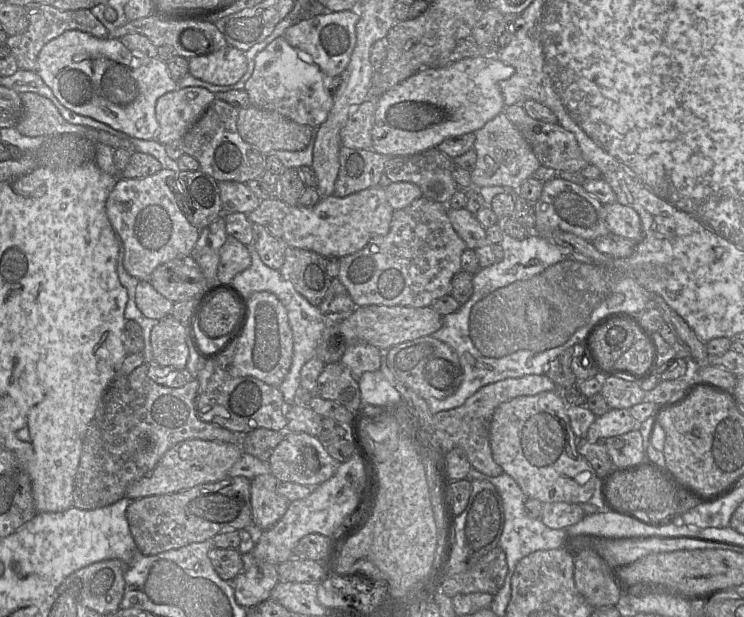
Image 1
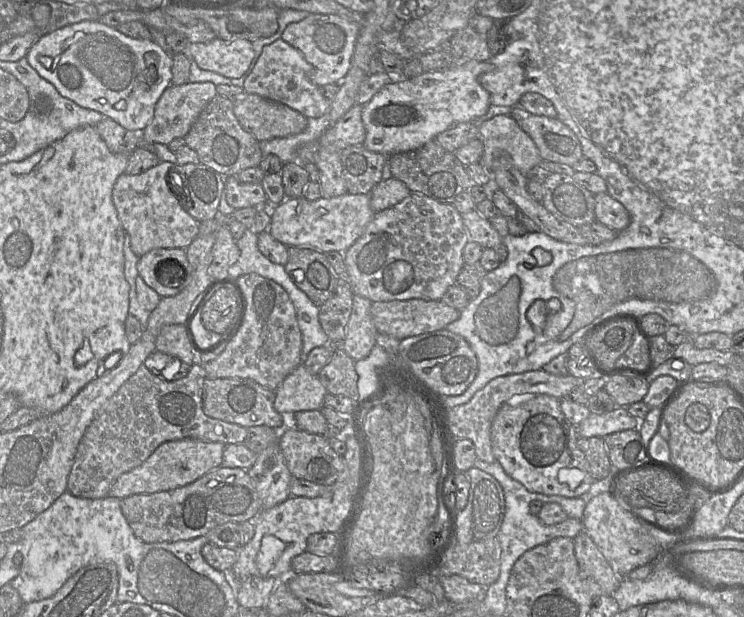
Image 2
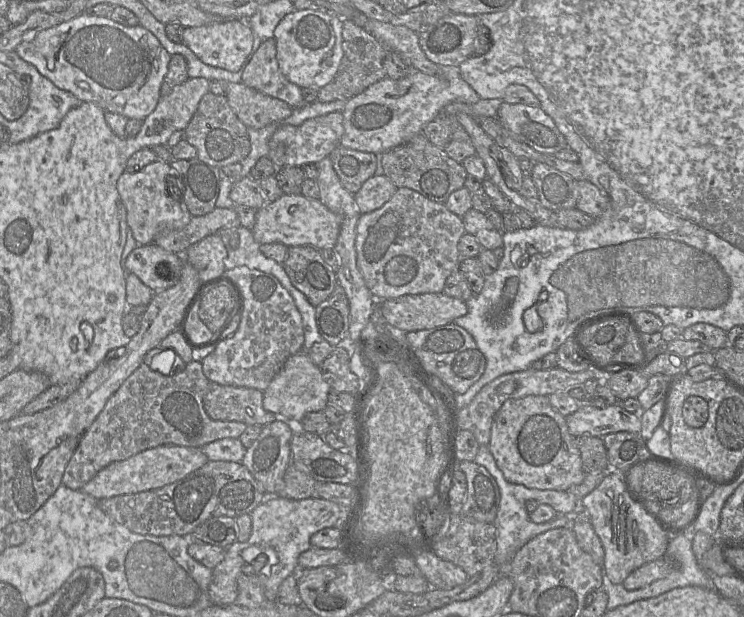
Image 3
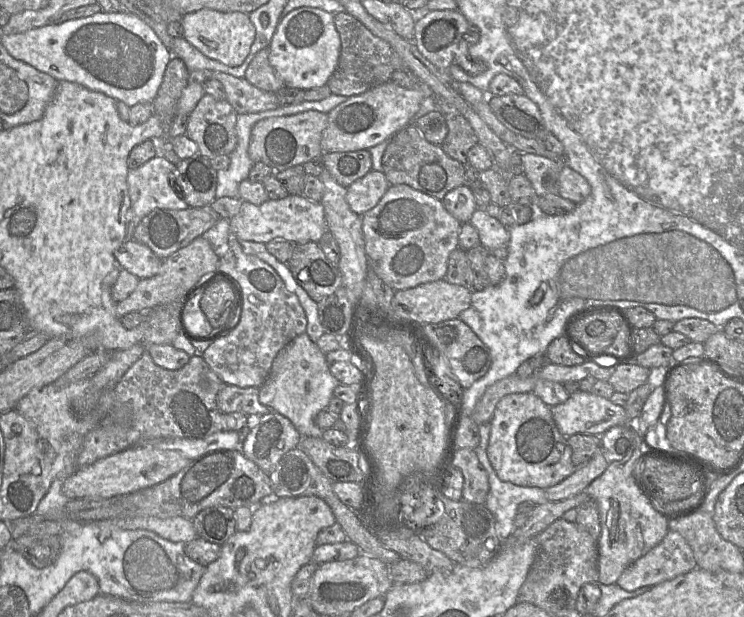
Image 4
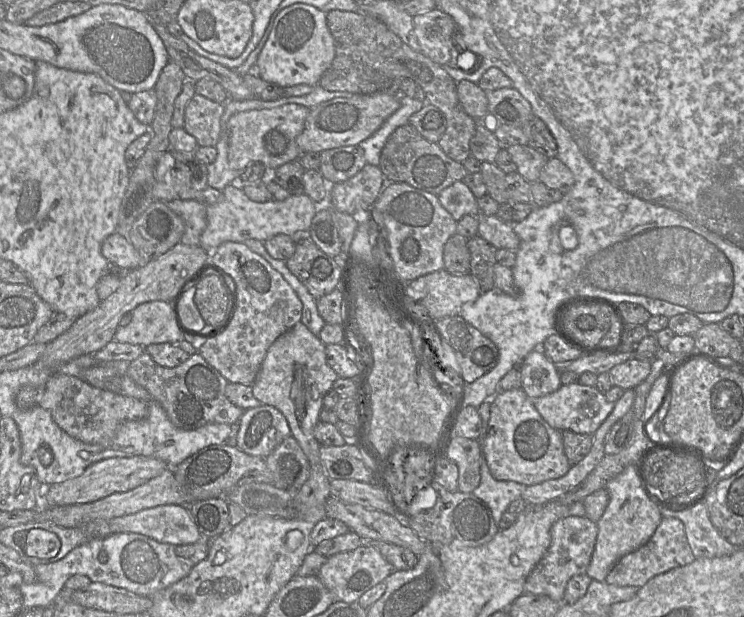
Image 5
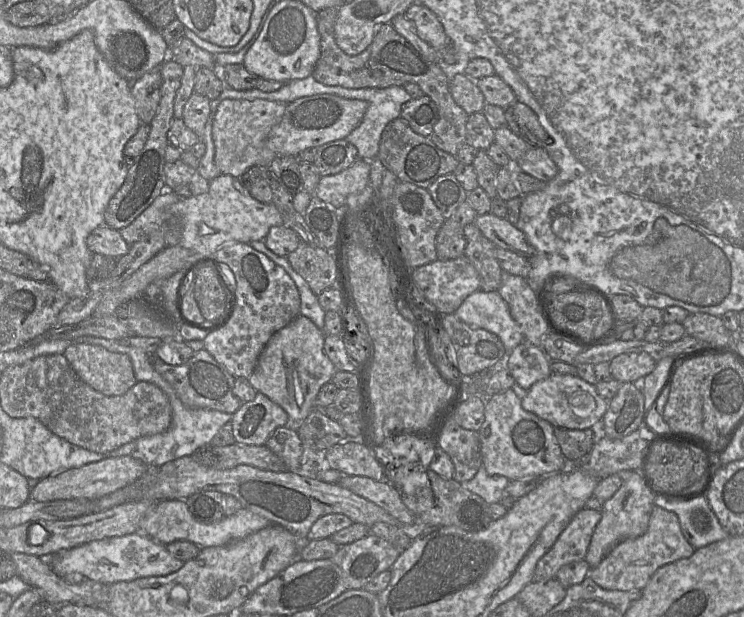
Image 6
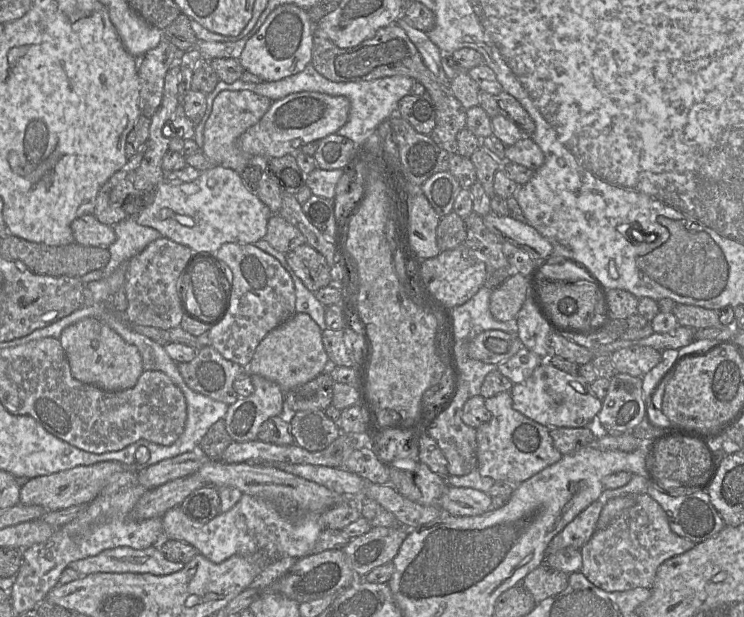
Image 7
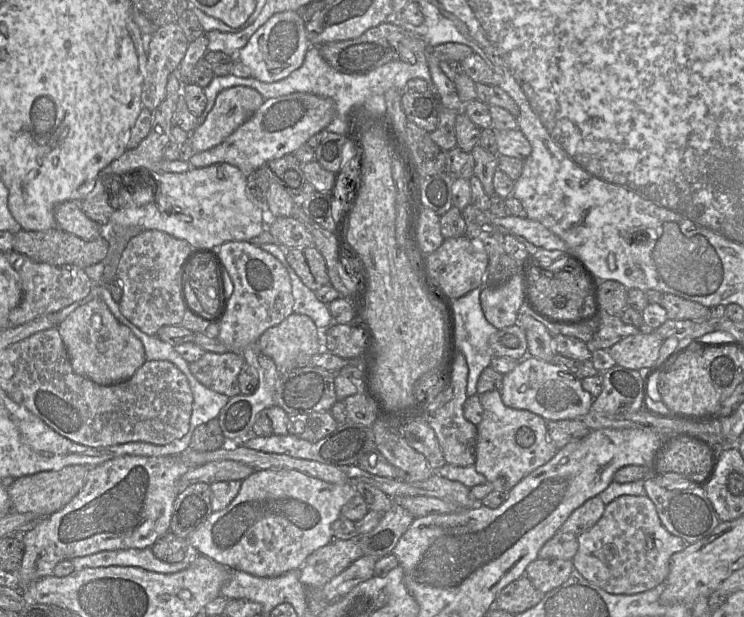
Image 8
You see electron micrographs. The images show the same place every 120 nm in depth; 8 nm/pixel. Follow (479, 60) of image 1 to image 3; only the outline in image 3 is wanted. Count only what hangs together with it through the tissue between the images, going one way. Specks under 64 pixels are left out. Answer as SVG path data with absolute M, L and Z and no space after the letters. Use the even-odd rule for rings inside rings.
M440 65L440 75L432 76L418 70L400 79L385 77L369 86L362 93L347 100L342 111L344 134L340 145L363 152L384 153L422 132L424 126L432 121L449 103L463 102L475 104L480 100L477 92L462 78L456 66Z

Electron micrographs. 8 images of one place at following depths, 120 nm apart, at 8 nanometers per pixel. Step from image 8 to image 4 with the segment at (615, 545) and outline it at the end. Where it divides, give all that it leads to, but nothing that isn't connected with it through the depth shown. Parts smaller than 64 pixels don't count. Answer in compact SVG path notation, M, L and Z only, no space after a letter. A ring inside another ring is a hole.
M669 530L658 545L623 571L616 584L626 591L634 591L671 580L696 567L693 550L686 539Z

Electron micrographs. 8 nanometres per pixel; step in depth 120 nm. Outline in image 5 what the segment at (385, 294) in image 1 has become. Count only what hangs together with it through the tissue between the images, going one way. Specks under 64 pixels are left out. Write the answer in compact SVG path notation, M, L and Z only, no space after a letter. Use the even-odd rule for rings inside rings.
M387 182L374 202L371 217L384 228L388 244L386 268L398 287L444 269L443 249L447 240L457 233L457 221L440 204L437 195L404 182Z

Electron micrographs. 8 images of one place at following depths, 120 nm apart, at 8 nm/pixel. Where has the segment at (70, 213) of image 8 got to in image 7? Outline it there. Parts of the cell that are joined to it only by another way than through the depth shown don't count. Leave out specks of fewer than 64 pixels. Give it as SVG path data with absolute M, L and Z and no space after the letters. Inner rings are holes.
M93 214L76 218L71 229L75 242L83 246L108 249L116 240L113 226L101 223Z

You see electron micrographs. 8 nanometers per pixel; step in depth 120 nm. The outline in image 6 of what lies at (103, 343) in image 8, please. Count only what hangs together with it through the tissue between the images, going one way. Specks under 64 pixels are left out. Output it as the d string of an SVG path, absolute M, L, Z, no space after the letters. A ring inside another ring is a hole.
M72 343L63 354L77 376L106 396L127 393L136 383L130 357L88 343Z

